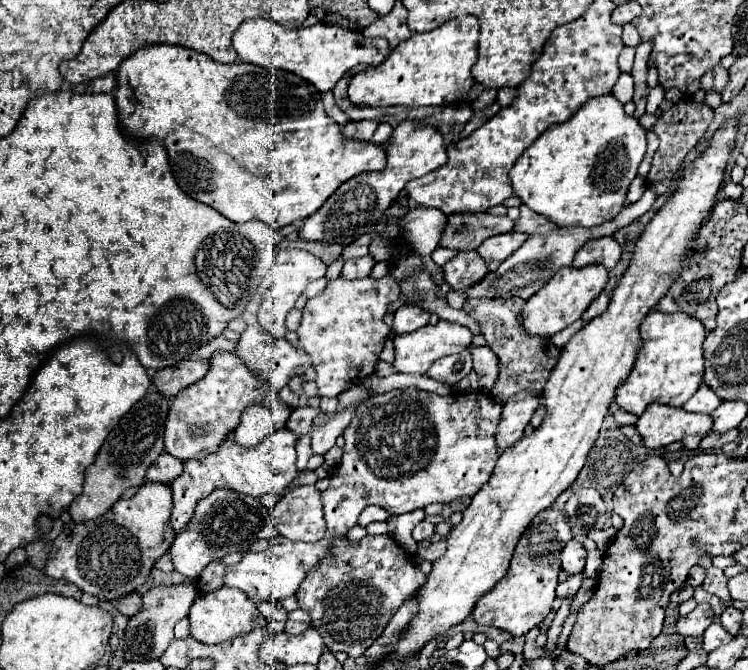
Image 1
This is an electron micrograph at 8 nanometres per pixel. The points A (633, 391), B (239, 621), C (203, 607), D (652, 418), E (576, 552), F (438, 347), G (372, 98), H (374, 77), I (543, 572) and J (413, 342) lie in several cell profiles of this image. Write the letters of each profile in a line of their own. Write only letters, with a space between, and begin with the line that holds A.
A
B C
D
E
F J
G H
I

